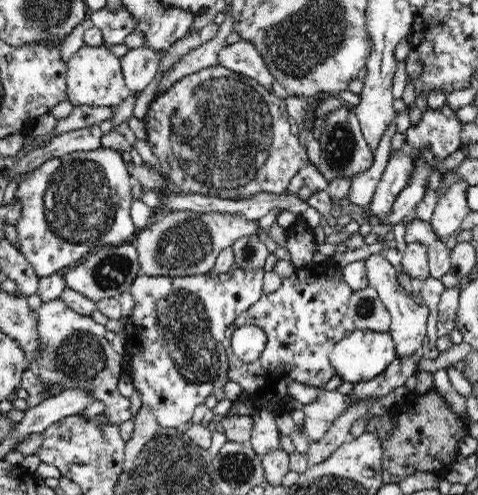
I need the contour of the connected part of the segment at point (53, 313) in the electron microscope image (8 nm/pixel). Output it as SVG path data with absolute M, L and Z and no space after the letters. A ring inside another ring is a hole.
M61 297L44 301L37 309L38 335L42 345L38 363L38 375L48 386L61 383L64 389L81 388L94 394L94 400L106 404L106 413L112 424L120 426L133 419L130 399L118 392L118 382L124 374L124 356L114 352L112 344L106 340L106 329L92 317L74 311Z

